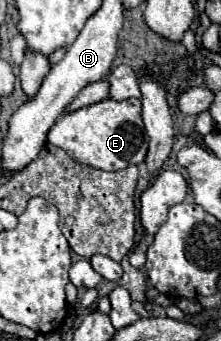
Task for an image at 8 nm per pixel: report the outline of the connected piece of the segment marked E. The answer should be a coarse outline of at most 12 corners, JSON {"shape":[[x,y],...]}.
{"shape":[[141,102],[63,114],[47,140],[109,172],[145,160]]}

